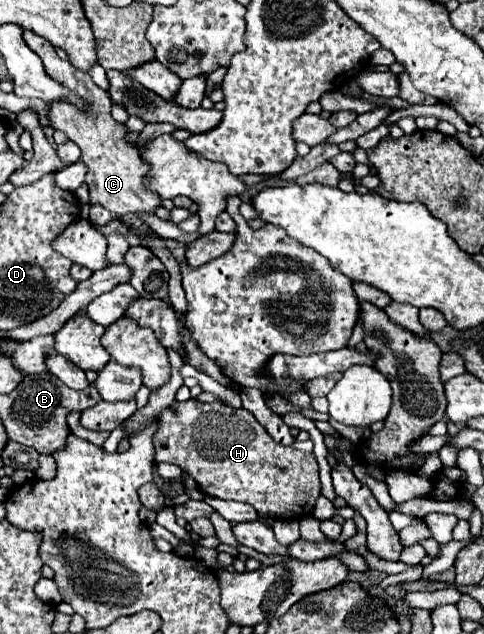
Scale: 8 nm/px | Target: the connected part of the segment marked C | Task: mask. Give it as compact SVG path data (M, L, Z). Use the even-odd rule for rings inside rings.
M26 29L24 41L36 55L40 55L46 73L54 81L60 81L66 89L70 89L74 95L82 97L90 105L90 109L78 109L78 105L70 105L68 101L54 101L54 105L48 105L50 127L56 131L64 131L68 139L78 143L78 147L82 149L80 161L88 167L86 183L90 187L90 203L100 203L114 215L154 211L160 205L160 199L156 193L142 185L142 179L148 173L150 165L146 165L142 157L138 157L138 149L134 149L134 145L126 145L126 141L122 141L122 125L116 123L110 115L112 103L108 93L100 89L86 71L80 71L72 67L68 61L60 59L54 47L44 37L38 37L34 35L34 31Z

